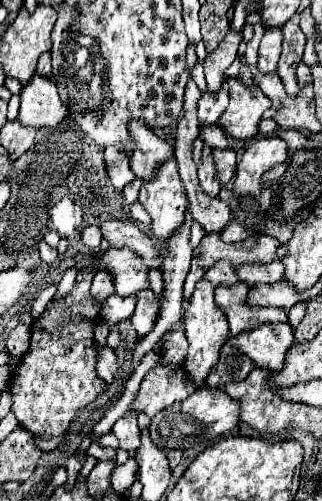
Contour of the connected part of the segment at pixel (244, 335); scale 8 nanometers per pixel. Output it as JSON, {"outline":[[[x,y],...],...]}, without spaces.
{"outline":[[[257,324],[253,330],[245,330],[237,336],[229,336],[229,344],[237,346],[243,354],[247,354],[255,364],[267,368],[281,368],[285,352],[289,344],[293,344],[295,336],[289,324]]]}

